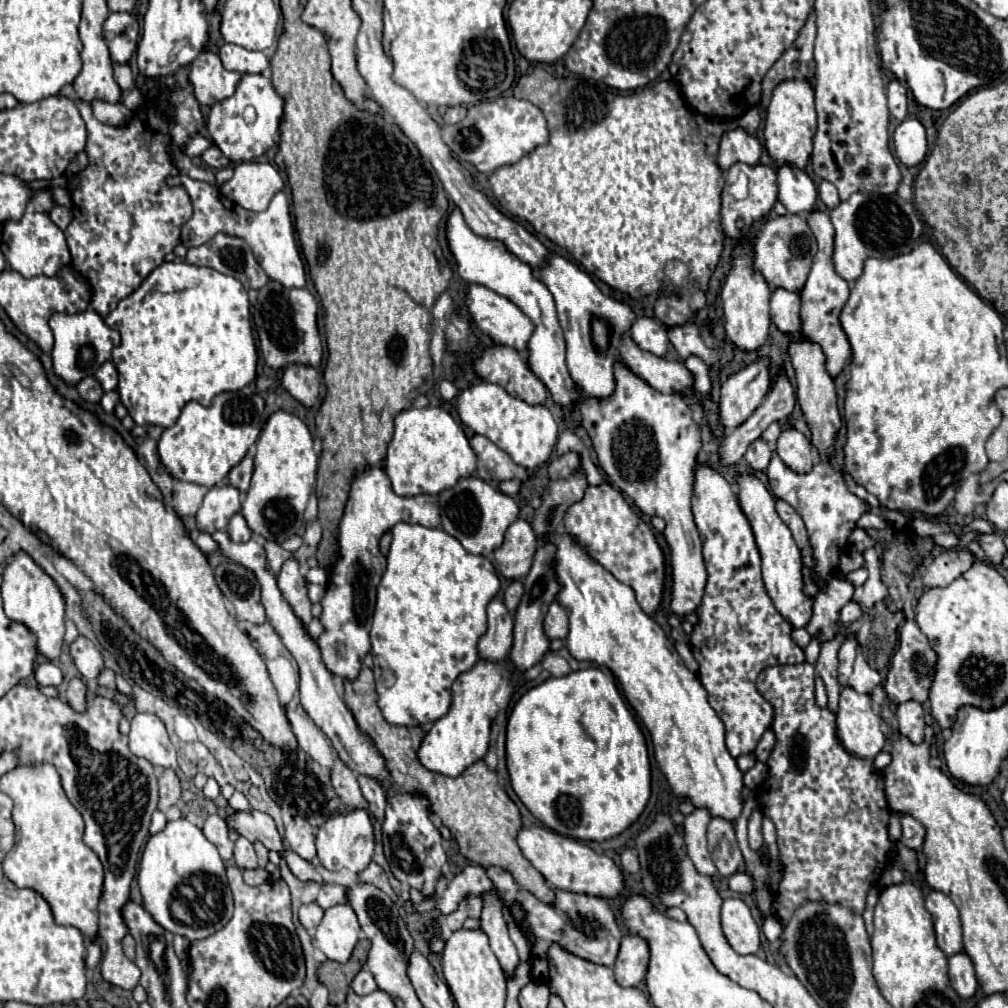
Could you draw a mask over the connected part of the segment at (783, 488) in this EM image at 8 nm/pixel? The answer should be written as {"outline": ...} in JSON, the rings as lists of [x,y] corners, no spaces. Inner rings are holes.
{"outline":[[[773,454],[767,468],[767,476],[769,476],[771,492],[777,498],[789,502],[805,522],[809,546],[813,552],[813,568],[807,568],[807,566],[801,568],[803,592],[809,598],[815,598],[815,594],[819,594],[819,590],[823,590],[825,584],[837,574],[839,556],[847,550],[847,538],[857,528],[857,520],[869,510],[869,504],[857,498],[853,492],[849,492],[841,472],[835,470],[827,460],[817,462],[813,466],[813,474],[797,474],[789,470],[777,454]],[[813,576],[817,576],[817,580],[813,580]]]}

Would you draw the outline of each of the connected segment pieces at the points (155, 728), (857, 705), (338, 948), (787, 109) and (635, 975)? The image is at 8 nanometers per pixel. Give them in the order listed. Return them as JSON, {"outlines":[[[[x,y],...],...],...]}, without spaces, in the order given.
{"outlines":[[[[151,712],[133,716],[129,732],[129,748],[135,756],[147,758],[153,766],[177,768],[175,748],[167,736],[165,724]]],[[[845,686],[839,696],[837,710],[837,738],[841,746],[859,758],[875,758],[885,742],[883,718],[873,712],[871,698],[867,694],[857,694],[853,688]]],[[[337,904],[331,910],[325,910],[325,916],[313,936],[313,946],[329,960],[347,962],[359,940],[359,932],[361,928],[353,908],[349,904]]],[[[803,78],[803,80],[783,80],[781,84],[777,84],[765,118],[765,148],[769,150],[775,164],[777,166],[793,164],[805,168],[813,150],[815,126],[817,126],[817,114],[815,114],[811,82]]],[[[627,934],[621,942],[621,950],[613,966],[615,980],[621,986],[637,986],[647,974],[647,964],[649,964],[647,942],[637,934]]]]}

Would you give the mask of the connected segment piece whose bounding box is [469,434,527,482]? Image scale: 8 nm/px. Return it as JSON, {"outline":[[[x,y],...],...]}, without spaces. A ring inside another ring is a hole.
{"outline":[[[473,434],[469,438],[469,444],[477,454],[477,474],[485,482],[503,482],[511,478],[519,478],[523,482],[527,480],[527,470],[517,466],[509,458],[509,454],[499,450],[489,438],[481,434]]]}

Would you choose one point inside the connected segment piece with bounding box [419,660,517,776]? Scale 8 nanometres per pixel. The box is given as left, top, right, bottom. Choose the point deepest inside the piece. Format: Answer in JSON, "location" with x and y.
{"location":[462,736]}

